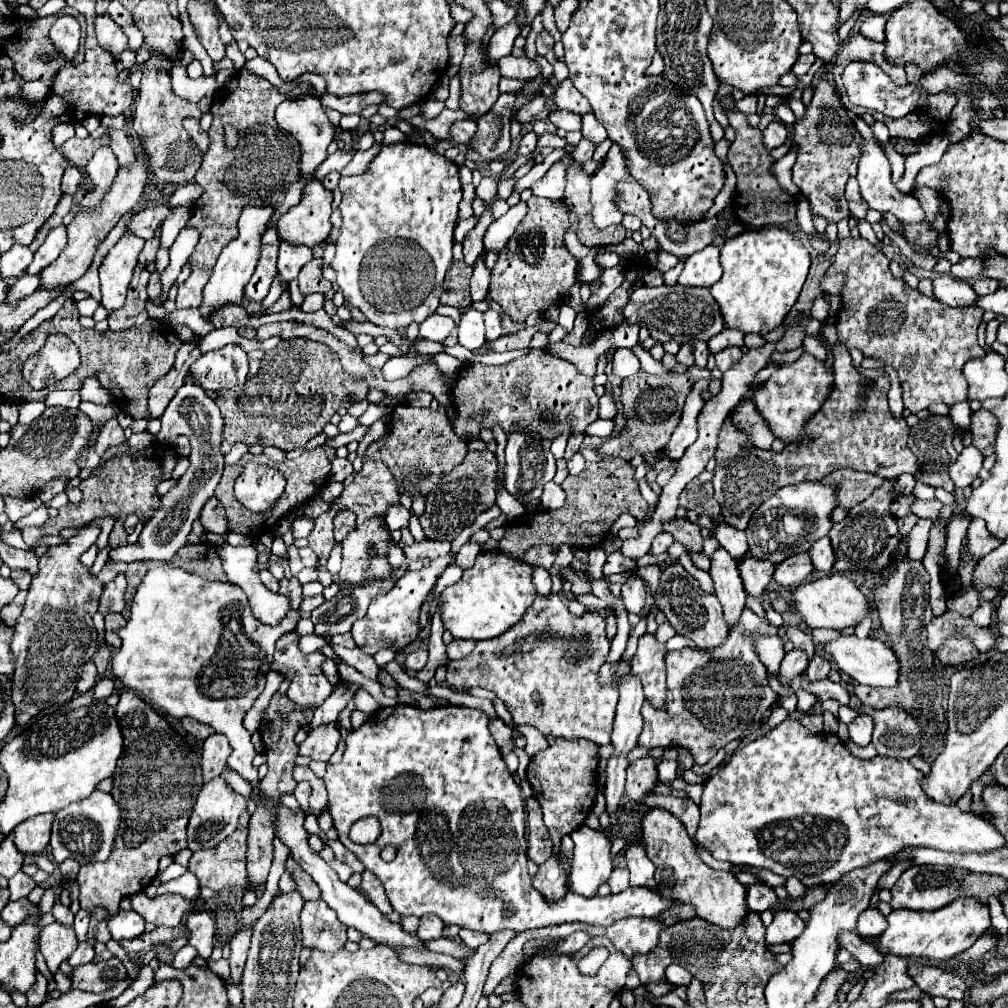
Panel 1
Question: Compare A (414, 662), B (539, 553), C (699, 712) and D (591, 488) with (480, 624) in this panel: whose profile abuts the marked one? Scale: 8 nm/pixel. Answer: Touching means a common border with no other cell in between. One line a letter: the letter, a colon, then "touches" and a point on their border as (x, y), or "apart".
A: apart
B: touches (527, 563)
C: apart
D: touches (508, 556)

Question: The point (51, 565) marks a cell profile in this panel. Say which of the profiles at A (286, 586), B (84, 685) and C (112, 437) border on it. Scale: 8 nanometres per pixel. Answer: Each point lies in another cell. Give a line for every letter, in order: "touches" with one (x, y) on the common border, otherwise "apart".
A: apart
B: touches (80, 675)
C: apart

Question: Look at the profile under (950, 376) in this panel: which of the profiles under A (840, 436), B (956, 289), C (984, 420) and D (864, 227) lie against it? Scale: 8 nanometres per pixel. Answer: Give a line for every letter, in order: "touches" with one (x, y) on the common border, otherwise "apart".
A: touches (842, 344)
B: touches (949, 305)
C: apart
D: touches (870, 242)

